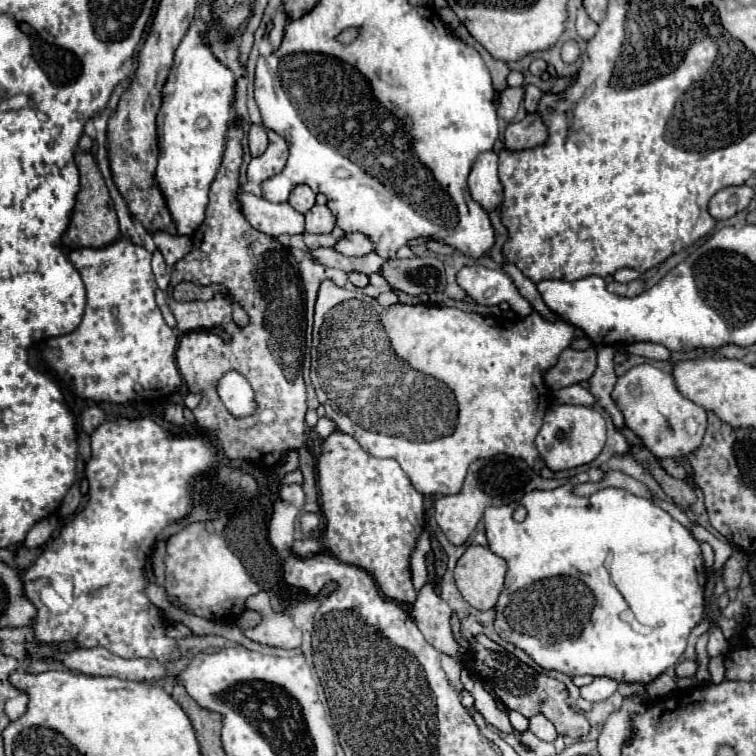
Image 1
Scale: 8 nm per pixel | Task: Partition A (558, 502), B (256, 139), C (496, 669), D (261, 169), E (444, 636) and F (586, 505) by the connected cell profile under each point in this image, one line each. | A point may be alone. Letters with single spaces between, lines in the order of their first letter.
A F
B
C
D
E

